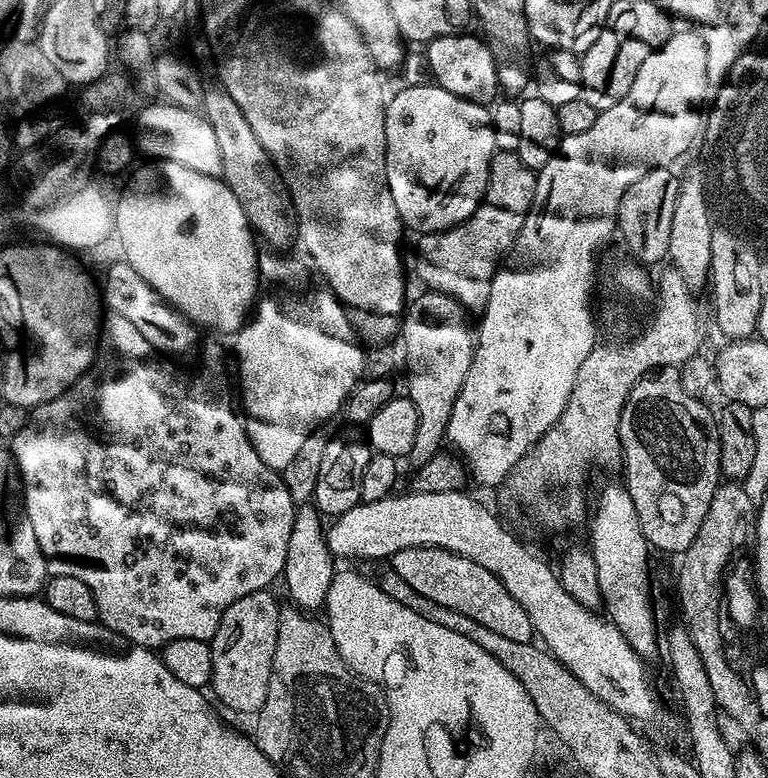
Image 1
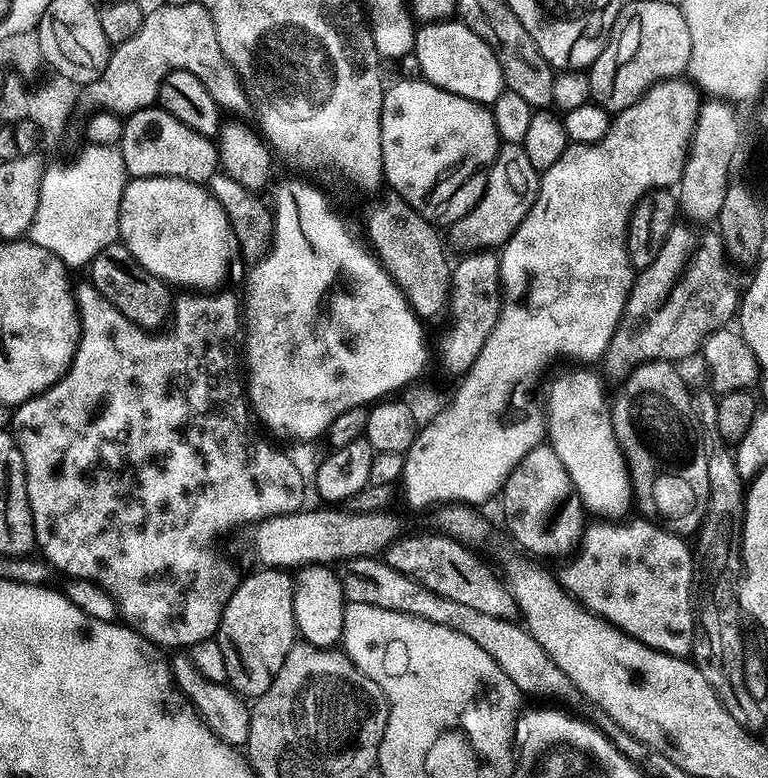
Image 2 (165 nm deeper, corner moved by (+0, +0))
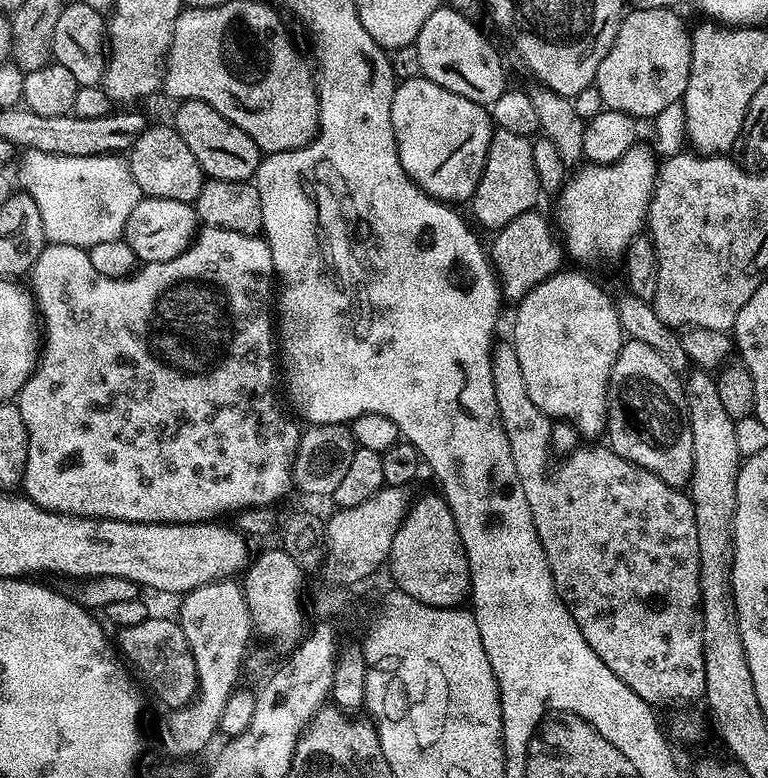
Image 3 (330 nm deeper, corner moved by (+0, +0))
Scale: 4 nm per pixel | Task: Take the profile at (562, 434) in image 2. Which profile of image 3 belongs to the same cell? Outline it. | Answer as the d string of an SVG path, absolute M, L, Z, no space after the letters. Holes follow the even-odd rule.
M561 270L529 290L515 308L510 343L518 354L518 366L530 402L534 402L534 406L553 421L572 424L581 437L603 437L608 427L610 370L614 370L614 362L626 339L614 300L588 277Z

